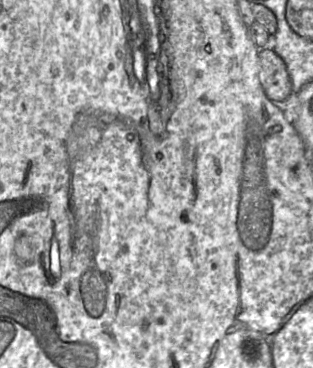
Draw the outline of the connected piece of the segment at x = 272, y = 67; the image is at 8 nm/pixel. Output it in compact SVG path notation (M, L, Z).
M259 49L260 81L267 97L274 103L282 103L292 93L292 84L286 64L273 49Z

